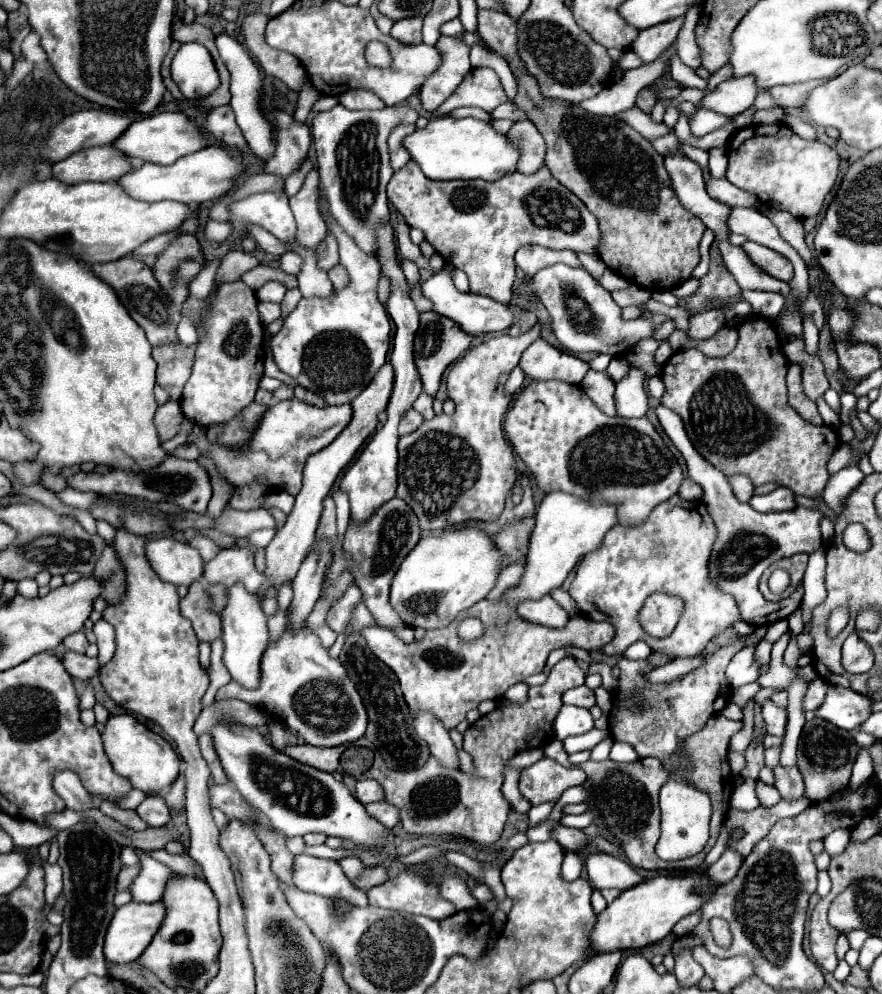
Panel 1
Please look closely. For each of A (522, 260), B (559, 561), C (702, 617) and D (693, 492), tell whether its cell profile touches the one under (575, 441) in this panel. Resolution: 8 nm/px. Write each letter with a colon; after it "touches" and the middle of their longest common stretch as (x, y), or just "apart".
A: apart
B: touches (588, 501)
C: touches (647, 516)
D: touches (680, 485)

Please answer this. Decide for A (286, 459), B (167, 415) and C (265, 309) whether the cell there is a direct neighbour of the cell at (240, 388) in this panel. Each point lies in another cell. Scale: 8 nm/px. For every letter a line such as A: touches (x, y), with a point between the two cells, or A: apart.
A: touches (199, 425)
B: touches (181, 410)
C: touches (258, 314)

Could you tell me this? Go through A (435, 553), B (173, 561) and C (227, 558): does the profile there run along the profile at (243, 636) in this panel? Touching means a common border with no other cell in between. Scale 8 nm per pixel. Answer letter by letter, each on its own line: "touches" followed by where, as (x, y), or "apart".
A: apart
B: apart
C: touches (244, 586)

